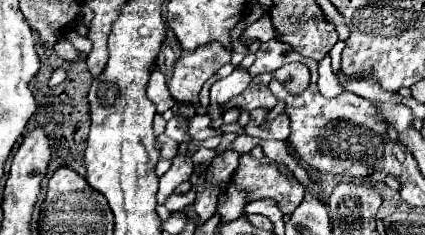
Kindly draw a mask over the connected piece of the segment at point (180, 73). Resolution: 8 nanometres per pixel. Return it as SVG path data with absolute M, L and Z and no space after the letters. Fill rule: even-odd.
M203 46L193 54L183 52L169 82L171 96L177 102L197 104L197 114L205 114L205 110L199 108L201 86L227 62L231 62L231 56L223 46Z

